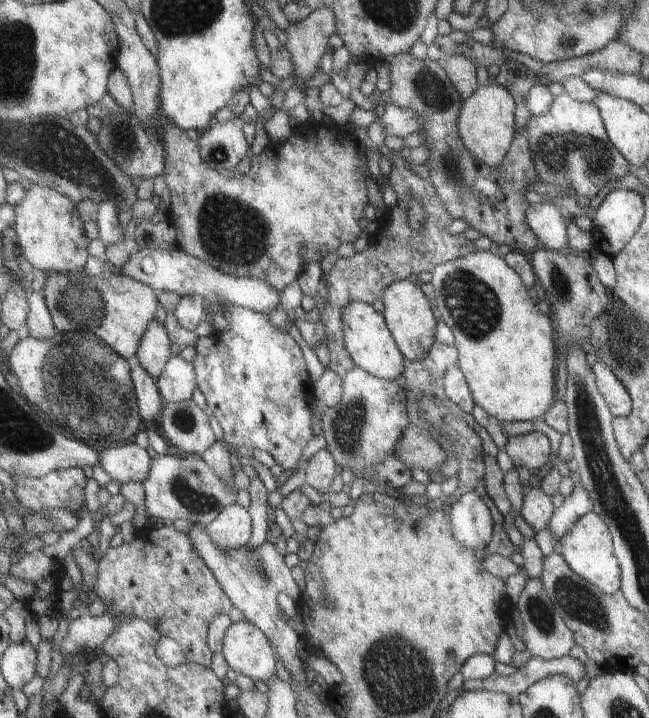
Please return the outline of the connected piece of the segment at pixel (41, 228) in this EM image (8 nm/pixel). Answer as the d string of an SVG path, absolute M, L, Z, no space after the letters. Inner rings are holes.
M32 183L30 188L25 192L26 196L16 205L16 222L14 228L19 236L19 242L22 249L23 256L34 267L39 268L45 272L61 272L62 274L74 273L77 270L82 270L86 266L86 262L90 260L90 236L84 230L85 221L82 219L78 211L78 205L61 190L52 188L51 186L44 186L44 184Z

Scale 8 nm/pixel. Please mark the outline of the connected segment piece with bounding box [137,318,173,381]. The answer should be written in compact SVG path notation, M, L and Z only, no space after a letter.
M158 318L144 336L143 345L137 354L142 366L157 380L163 376L168 362L172 358L172 340L168 336L166 325Z

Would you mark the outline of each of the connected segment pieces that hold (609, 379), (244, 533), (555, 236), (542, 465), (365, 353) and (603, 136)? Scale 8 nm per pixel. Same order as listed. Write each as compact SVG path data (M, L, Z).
M597 361L593 366L593 373L600 394L608 403L610 412L614 417L628 416L632 410L632 400L624 384L616 378L612 368Z
M238 503L228 505L212 524L206 525L206 532L224 552L242 548L254 536L254 516L249 508Z
M532 203L527 208L526 217L541 247L563 251L567 245L567 222L556 205Z
M542 431L510 436L505 449L515 468L526 468L533 474L545 470L552 461L550 440Z
M352 302L344 308L342 321L345 326L345 338L350 356L356 364L378 378L396 381L407 369L407 355L400 348L399 343L382 312L378 312L368 302Z
M566 93L560 94L554 97L554 102L546 114L532 116L526 127L540 182L554 184L564 189L573 188L577 196L586 196L596 202L599 192L606 188L608 182L616 181L630 173L629 162L610 142L602 116L594 103L570 98Z

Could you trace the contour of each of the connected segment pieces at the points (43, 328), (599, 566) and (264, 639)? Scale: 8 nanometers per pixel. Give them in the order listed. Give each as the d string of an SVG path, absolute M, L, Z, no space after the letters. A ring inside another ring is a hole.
M46 286L30 292L29 300L31 311L25 335L32 338L54 338L59 330L46 300Z
M590 511L576 520L576 524L560 540L558 551L572 572L596 586L603 594L614 594L621 585L620 566L614 554L613 540L604 520Z
M247 619L234 623L232 628L228 630L223 655L232 669L254 681L263 680L266 682L270 678L278 678L277 671L282 665L279 651L269 636L257 624Z

